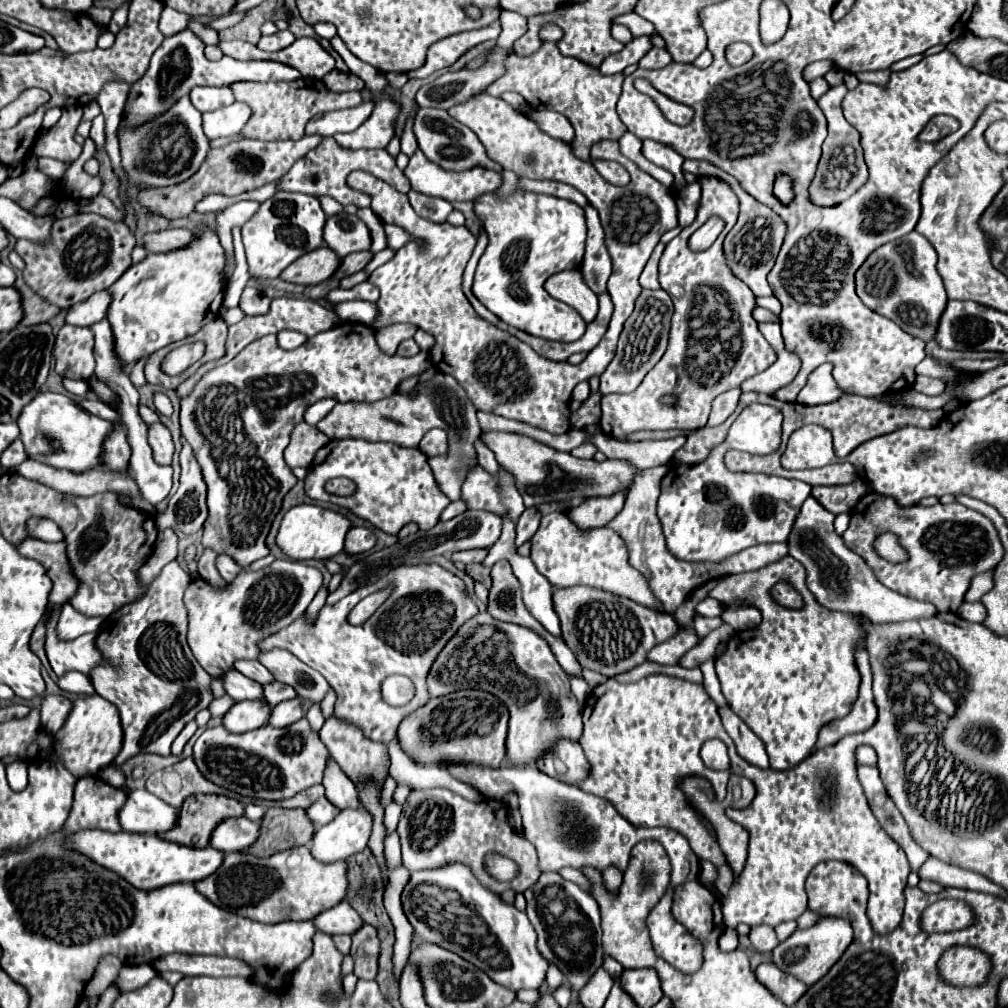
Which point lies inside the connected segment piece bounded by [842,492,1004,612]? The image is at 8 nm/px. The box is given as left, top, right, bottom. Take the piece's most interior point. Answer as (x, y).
(948, 544)

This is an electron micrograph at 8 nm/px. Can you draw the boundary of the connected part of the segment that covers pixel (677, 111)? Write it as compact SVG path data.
M644 79L645 92L658 104L658 108L662 110L662 114L666 116L666 120L678 124L678 126L686 126L690 120L692 120L692 114L694 110L690 106L684 106L684 104L670 100L668 96L660 94L658 90L654 90L652 85Z

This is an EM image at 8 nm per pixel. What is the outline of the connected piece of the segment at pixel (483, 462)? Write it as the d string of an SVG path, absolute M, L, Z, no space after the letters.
M482 440L476 442L476 448L478 448L478 462L480 462L480 466L482 466L484 470L488 470L492 476L498 476L498 474L500 474L500 464L496 462L494 454L482 444Z

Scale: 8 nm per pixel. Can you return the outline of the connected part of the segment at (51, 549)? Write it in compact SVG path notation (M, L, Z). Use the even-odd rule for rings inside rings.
M24 538L22 542L14 544L14 548L36 562L40 562L46 568L48 578L52 580L52 590L50 590L50 602L52 604L64 604L68 598L78 588L78 580L74 578L68 558L64 554L64 542L44 542L44 540L34 540L34 538Z

